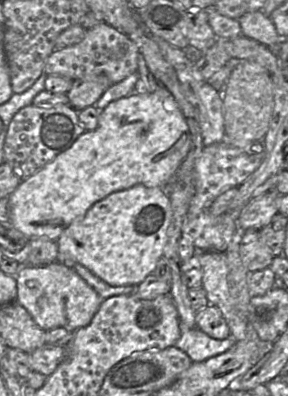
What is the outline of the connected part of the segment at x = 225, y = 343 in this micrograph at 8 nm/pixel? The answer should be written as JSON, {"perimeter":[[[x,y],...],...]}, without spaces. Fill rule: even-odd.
{"perimeter":[[[181,320],[179,326],[180,337],[174,346],[185,352],[193,362],[202,362],[222,354],[236,342],[232,336],[222,340],[214,339],[197,327],[187,327]]]}

